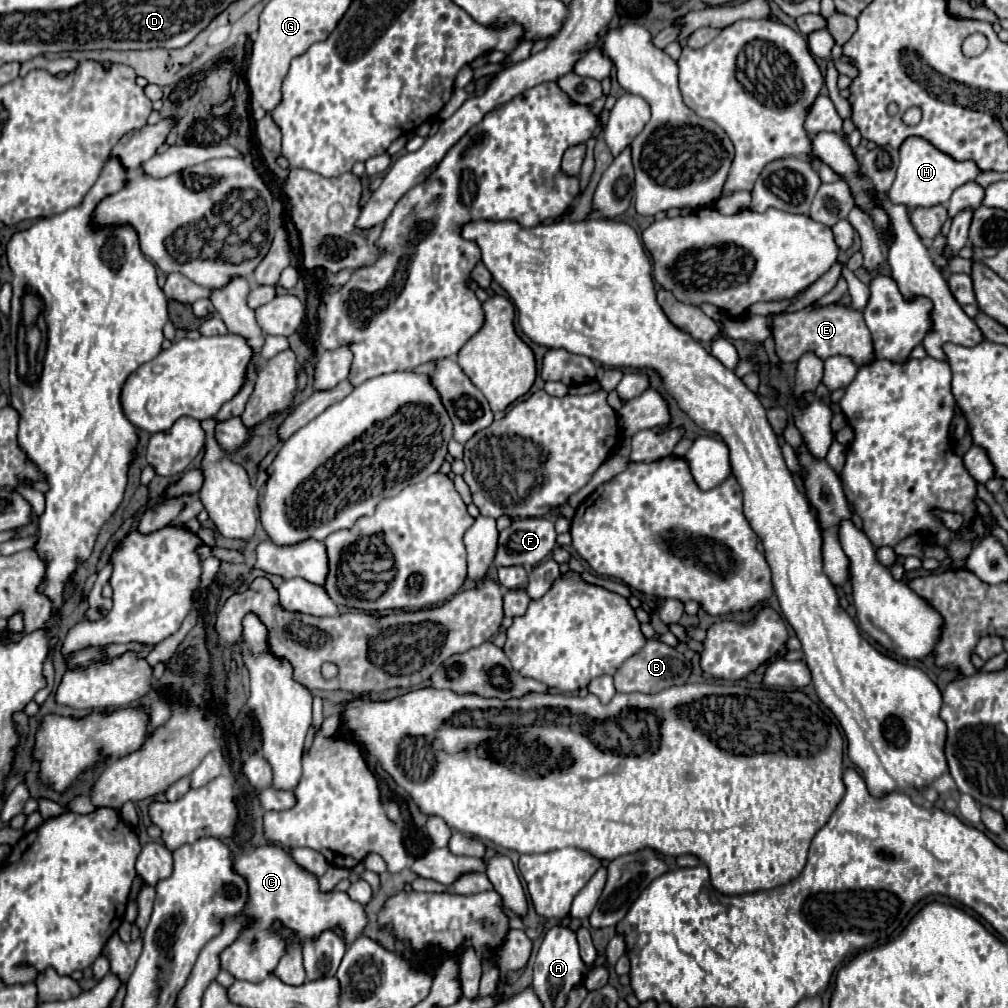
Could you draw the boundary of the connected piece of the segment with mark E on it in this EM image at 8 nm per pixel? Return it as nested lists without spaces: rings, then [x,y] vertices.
[[[830,304],[826,308],[814,308],[808,306],[796,314],[786,316],[774,316],[772,318],[772,334],[776,340],[776,354],[784,362],[796,362],[802,354],[814,352],[822,360],[830,356],[846,356],[852,358],[856,366],[870,364],[874,360],[872,356],[872,336],[864,324],[864,316],[858,310],[844,308]]]

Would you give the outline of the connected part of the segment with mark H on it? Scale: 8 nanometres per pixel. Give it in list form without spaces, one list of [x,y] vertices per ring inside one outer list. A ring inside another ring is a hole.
[[[910,136],[904,140],[900,146],[900,164],[898,164],[898,174],[888,190],[888,196],[894,204],[906,204],[910,210],[918,206],[936,206],[936,204],[946,204],[950,194],[960,188],[966,182],[972,182],[978,176],[978,166],[972,160],[958,162],[952,156],[940,152],[936,146],[932,146],[928,140],[920,136]]]

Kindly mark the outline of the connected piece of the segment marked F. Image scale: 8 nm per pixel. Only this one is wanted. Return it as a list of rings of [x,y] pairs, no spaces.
[[[546,518],[514,520],[500,532],[494,566],[534,568],[552,554],[556,546],[554,524]]]

